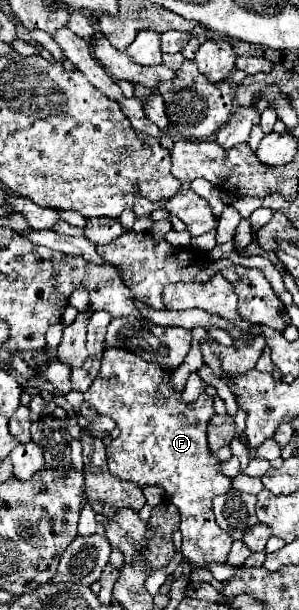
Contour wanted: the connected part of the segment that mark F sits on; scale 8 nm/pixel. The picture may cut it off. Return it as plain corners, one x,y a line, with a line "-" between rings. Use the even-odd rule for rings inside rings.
108,347
104,349
104,355
102,355
100,375
84,393
84,401
90,403
100,415
112,417
116,421
116,427
120,429
120,437
106,447
110,473
116,475
118,479
134,481
140,487
142,485
164,487
166,497
178,507
178,513
180,513
180,531
184,535
180,553
184,555
184,559
204,569
208,569
212,563
224,565
230,553
232,539
226,533
222,533
220,527
216,527
216,519
212,513
212,499
220,493
226,493
232,487
232,481
230,477
218,471
220,461
212,457
208,449
208,441
206,441
206,423
210,421
210,415
214,415
212,397
200,395
196,403
184,405
180,401
182,393
174,391
168,381
170,381
170,373
164,371
162,367
142,361
138,359
138,355
122,347

